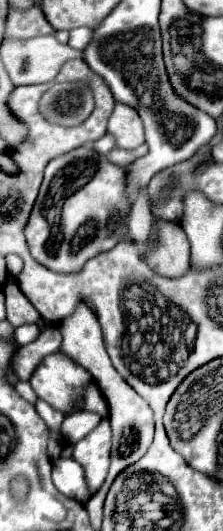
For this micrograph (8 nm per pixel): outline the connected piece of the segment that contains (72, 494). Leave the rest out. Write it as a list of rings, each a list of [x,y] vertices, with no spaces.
[[[56,459],[52,469],[52,481],[60,493],[80,503],[88,501],[88,489],[84,481],[84,469],[74,459]]]

